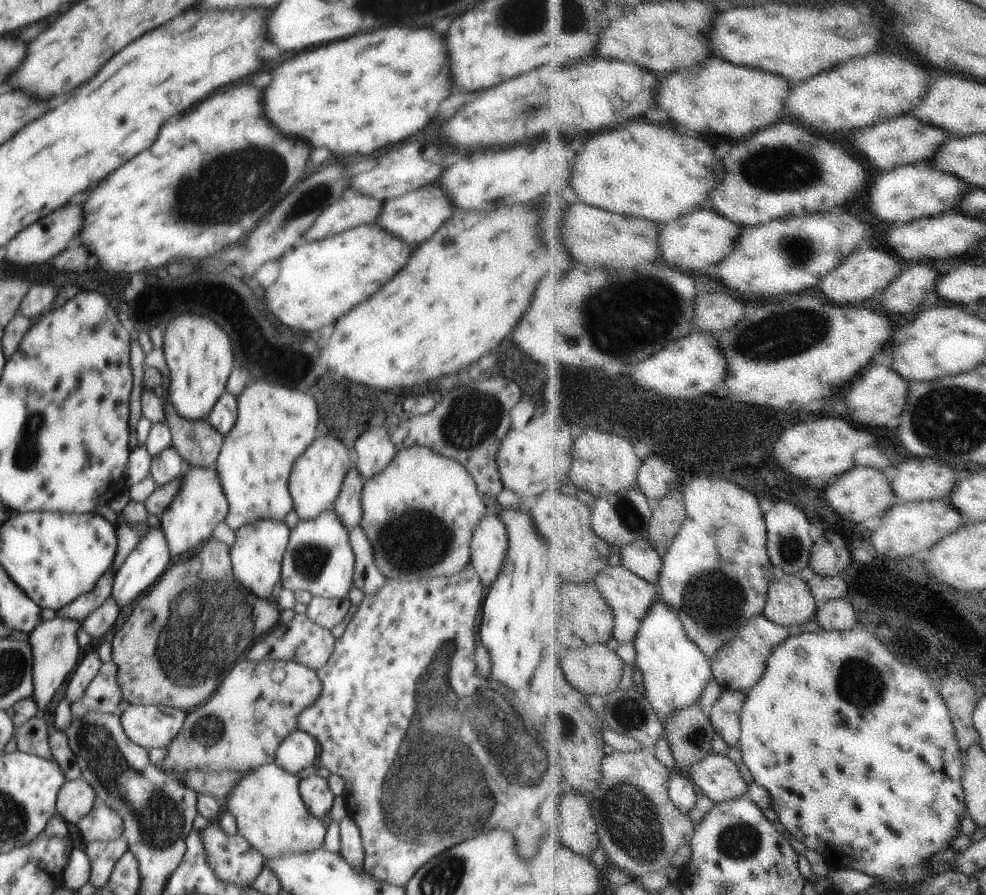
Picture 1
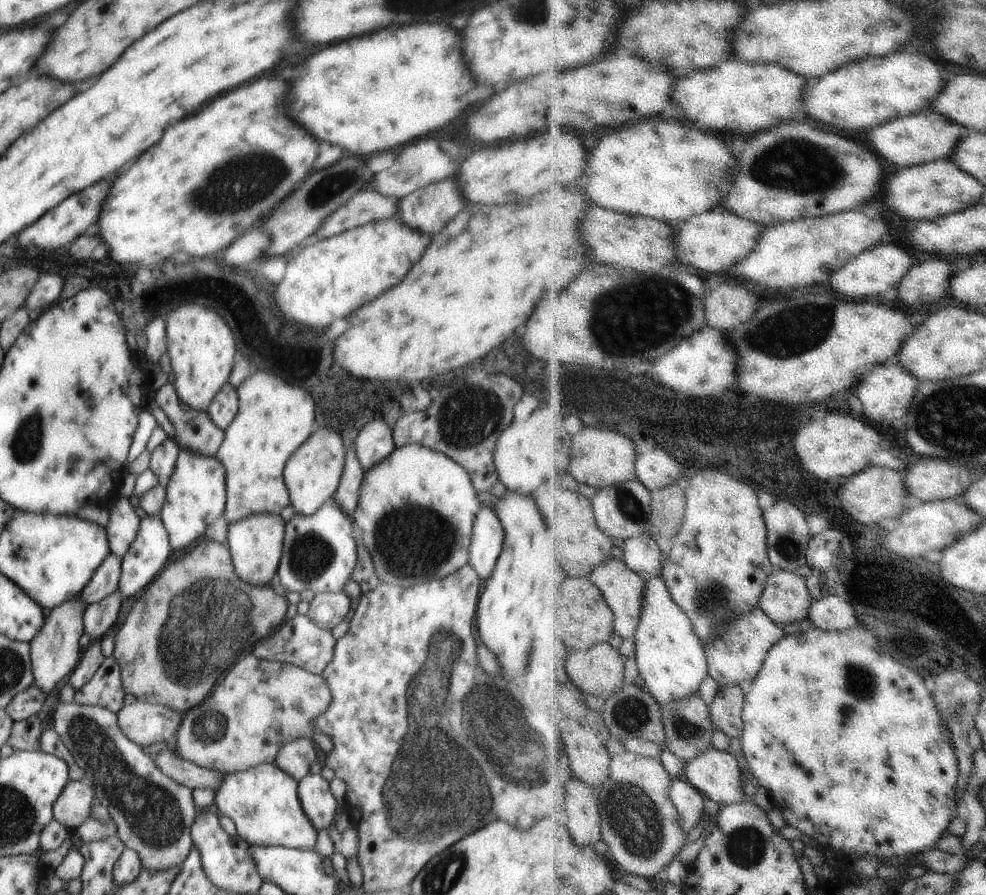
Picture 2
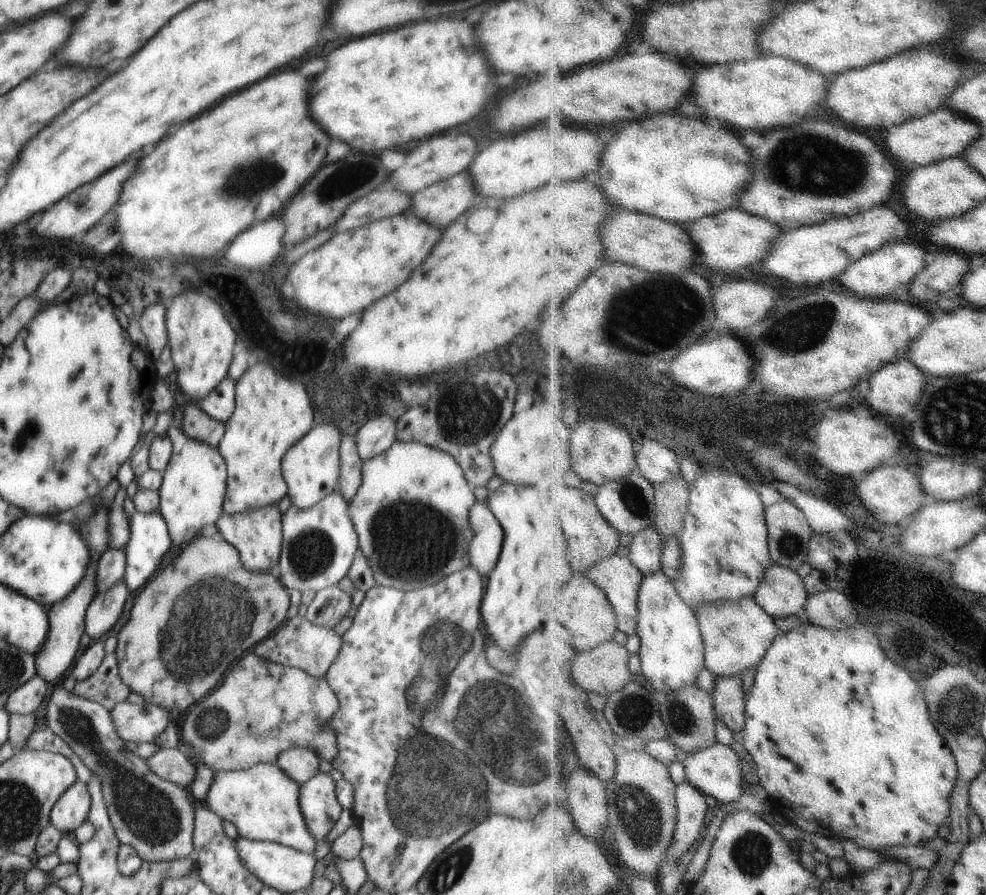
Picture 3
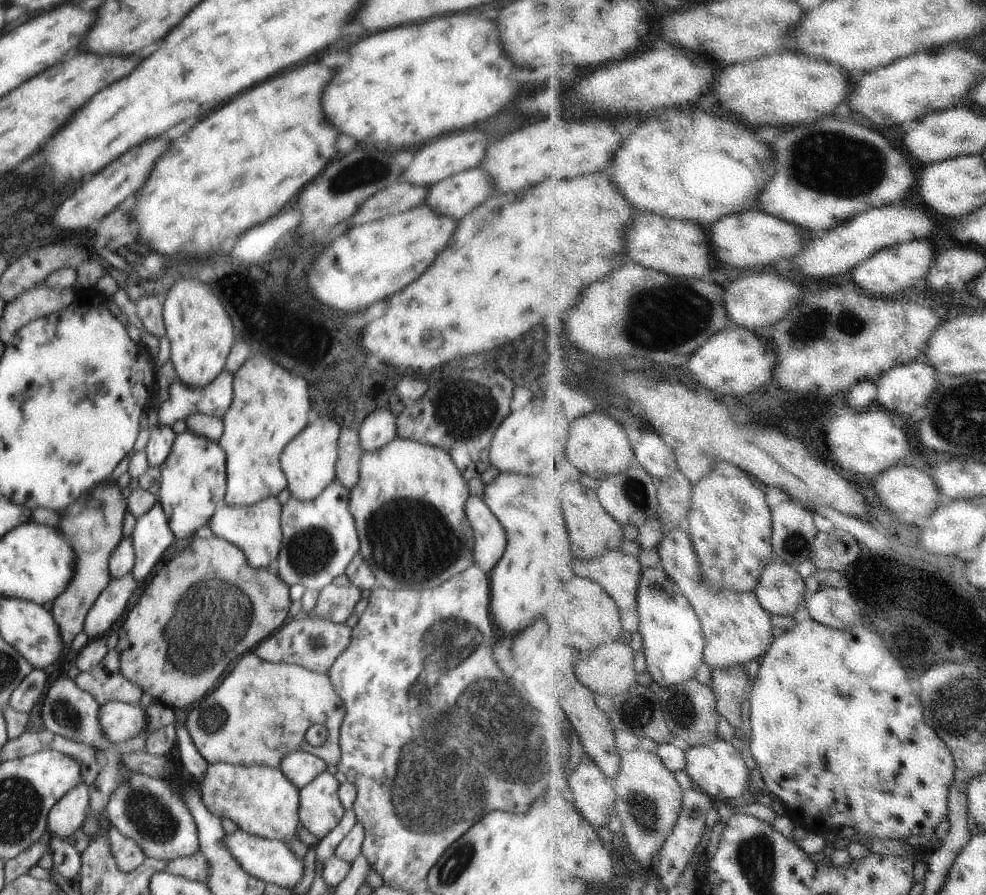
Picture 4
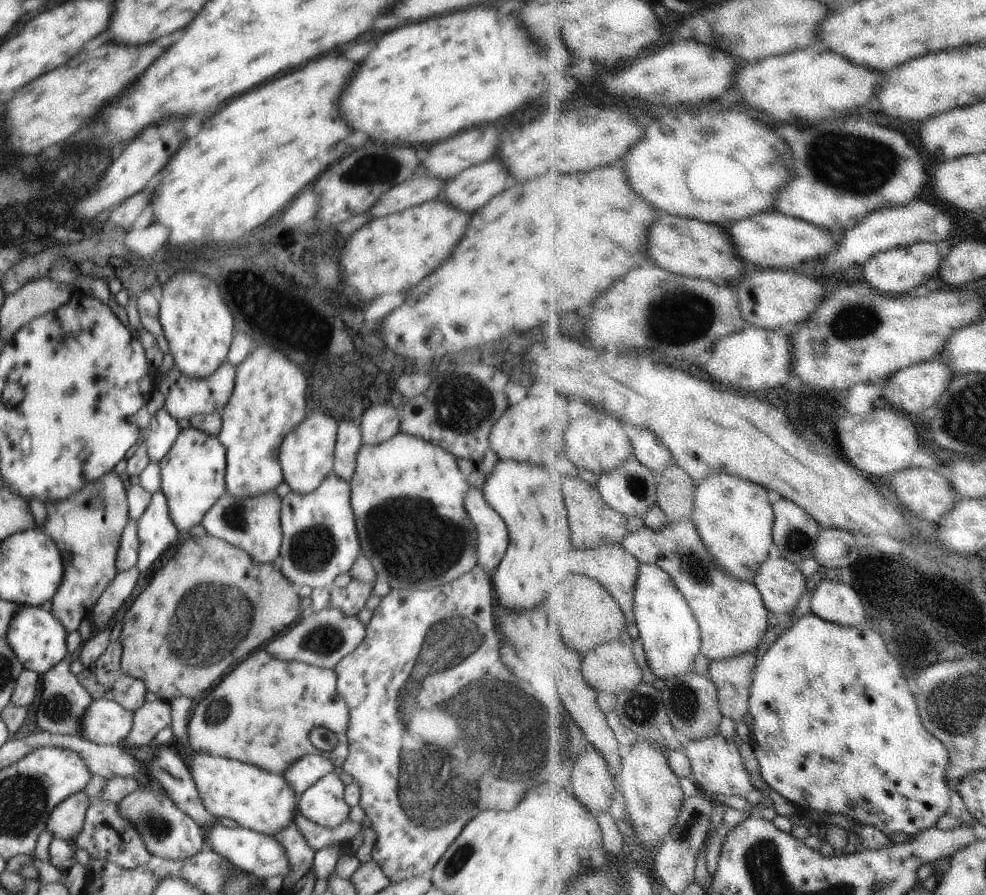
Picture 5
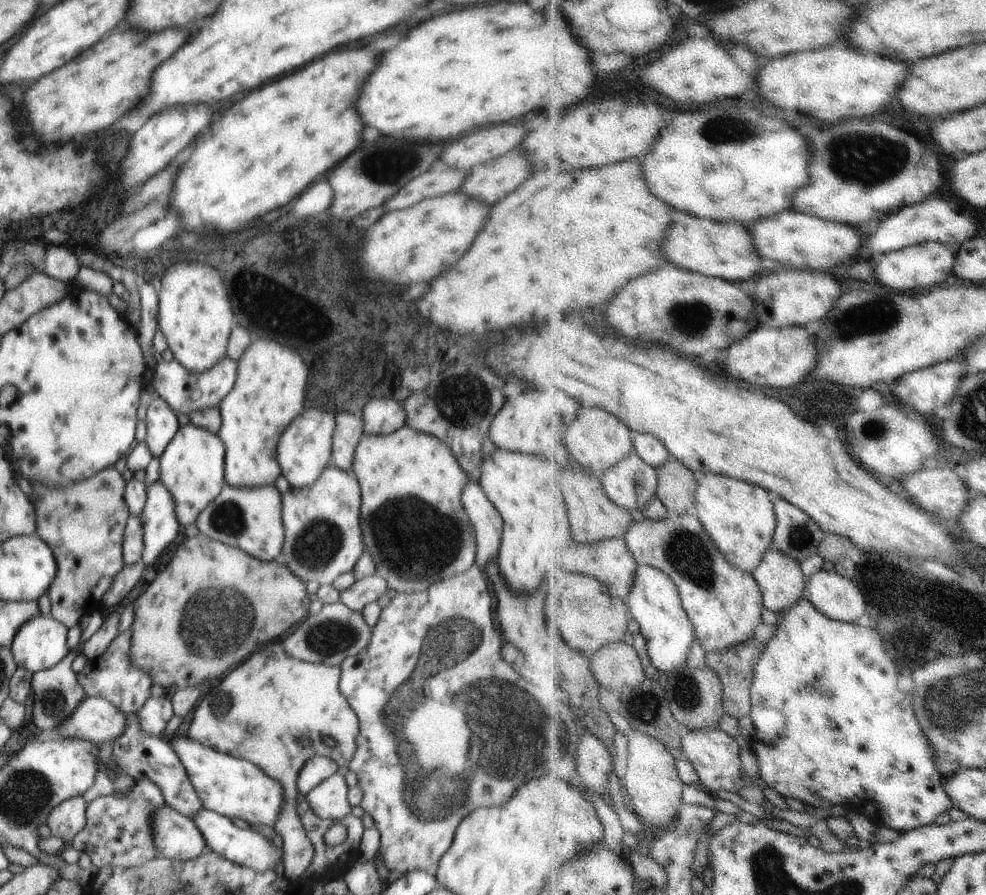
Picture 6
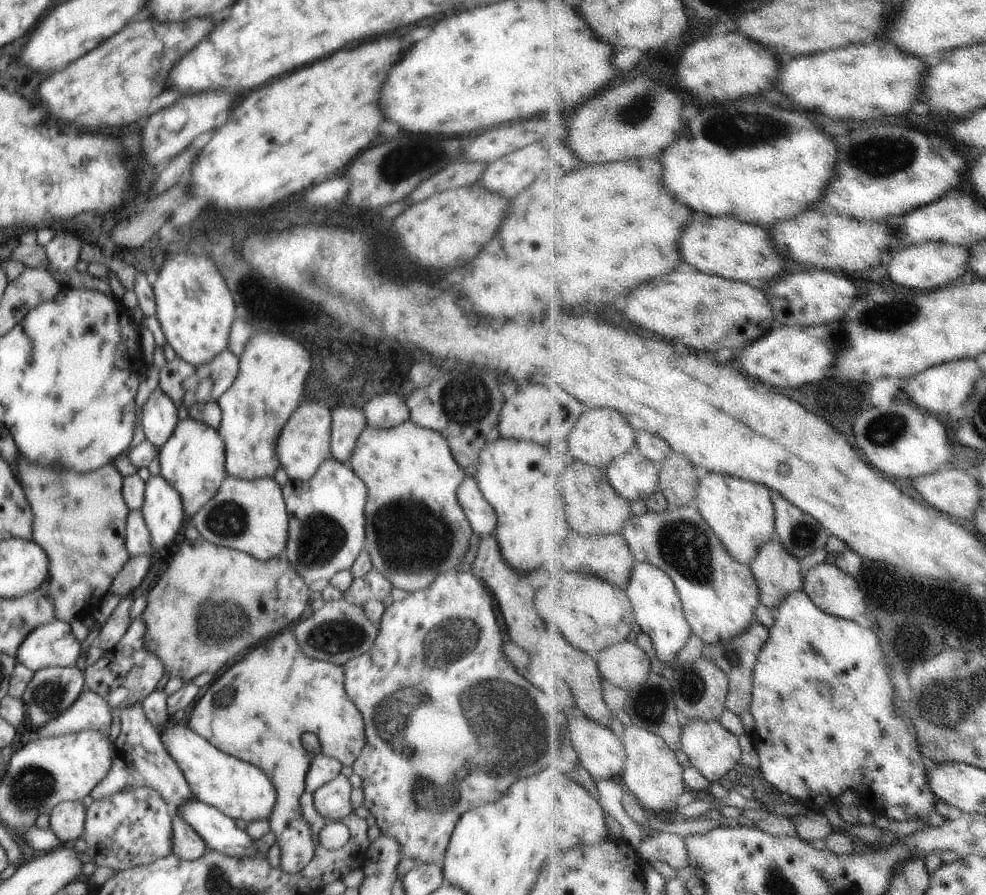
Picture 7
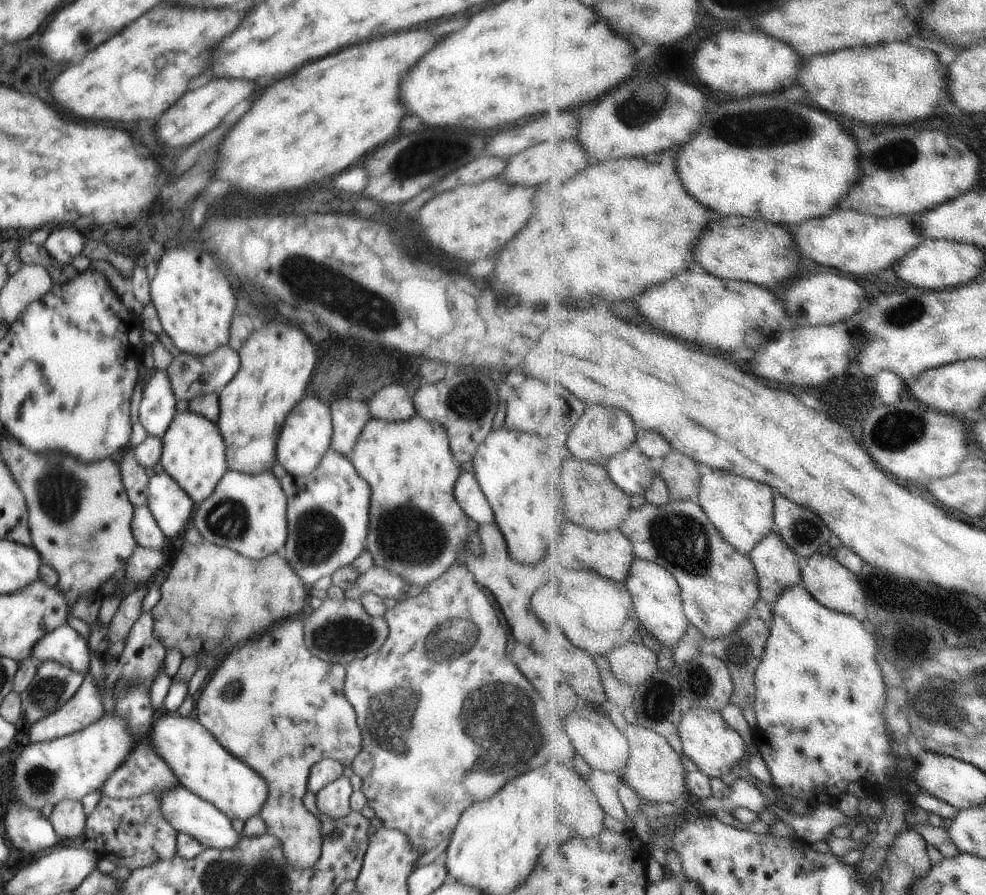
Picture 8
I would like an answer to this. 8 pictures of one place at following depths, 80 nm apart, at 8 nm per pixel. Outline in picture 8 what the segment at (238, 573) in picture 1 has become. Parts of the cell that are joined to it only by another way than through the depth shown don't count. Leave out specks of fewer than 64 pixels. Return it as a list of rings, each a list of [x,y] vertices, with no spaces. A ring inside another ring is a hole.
[[[227,470],[214,492],[196,508],[190,525],[196,527],[207,542],[212,542],[216,546],[226,546],[242,556],[260,561],[272,554],[277,554],[288,540],[286,494],[272,471],[264,470],[264,472],[254,475]]]

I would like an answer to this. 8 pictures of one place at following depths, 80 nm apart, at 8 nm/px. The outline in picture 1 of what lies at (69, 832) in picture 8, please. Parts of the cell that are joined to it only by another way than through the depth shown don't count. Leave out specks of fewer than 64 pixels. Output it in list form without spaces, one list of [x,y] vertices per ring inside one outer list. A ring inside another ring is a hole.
[[[84,779],[66,781],[57,794],[56,813],[64,822],[77,825],[93,809],[96,796],[96,791]]]

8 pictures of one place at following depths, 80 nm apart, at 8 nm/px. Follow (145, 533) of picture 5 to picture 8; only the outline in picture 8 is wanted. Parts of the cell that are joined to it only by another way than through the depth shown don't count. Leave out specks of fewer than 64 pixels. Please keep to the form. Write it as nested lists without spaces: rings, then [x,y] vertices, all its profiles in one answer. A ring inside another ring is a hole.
[[[168,474],[149,479],[147,508],[166,538],[180,534],[190,526],[196,507],[192,498]]]

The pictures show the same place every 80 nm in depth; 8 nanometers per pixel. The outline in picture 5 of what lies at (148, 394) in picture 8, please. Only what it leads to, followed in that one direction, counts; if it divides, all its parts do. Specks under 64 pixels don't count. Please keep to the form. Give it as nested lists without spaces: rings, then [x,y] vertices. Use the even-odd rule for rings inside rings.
[[[160,408],[152,416],[150,429],[145,435],[145,444],[150,461],[160,464],[174,446],[180,432],[178,421],[174,420],[164,408]]]

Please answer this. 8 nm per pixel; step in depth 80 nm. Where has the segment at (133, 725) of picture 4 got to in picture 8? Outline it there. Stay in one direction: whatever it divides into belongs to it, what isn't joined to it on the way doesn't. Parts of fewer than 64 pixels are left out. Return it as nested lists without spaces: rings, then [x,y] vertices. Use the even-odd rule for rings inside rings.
[[[85,673],[80,689],[62,708],[30,726],[30,743],[47,742],[75,734],[104,716],[100,694],[92,674]]]

